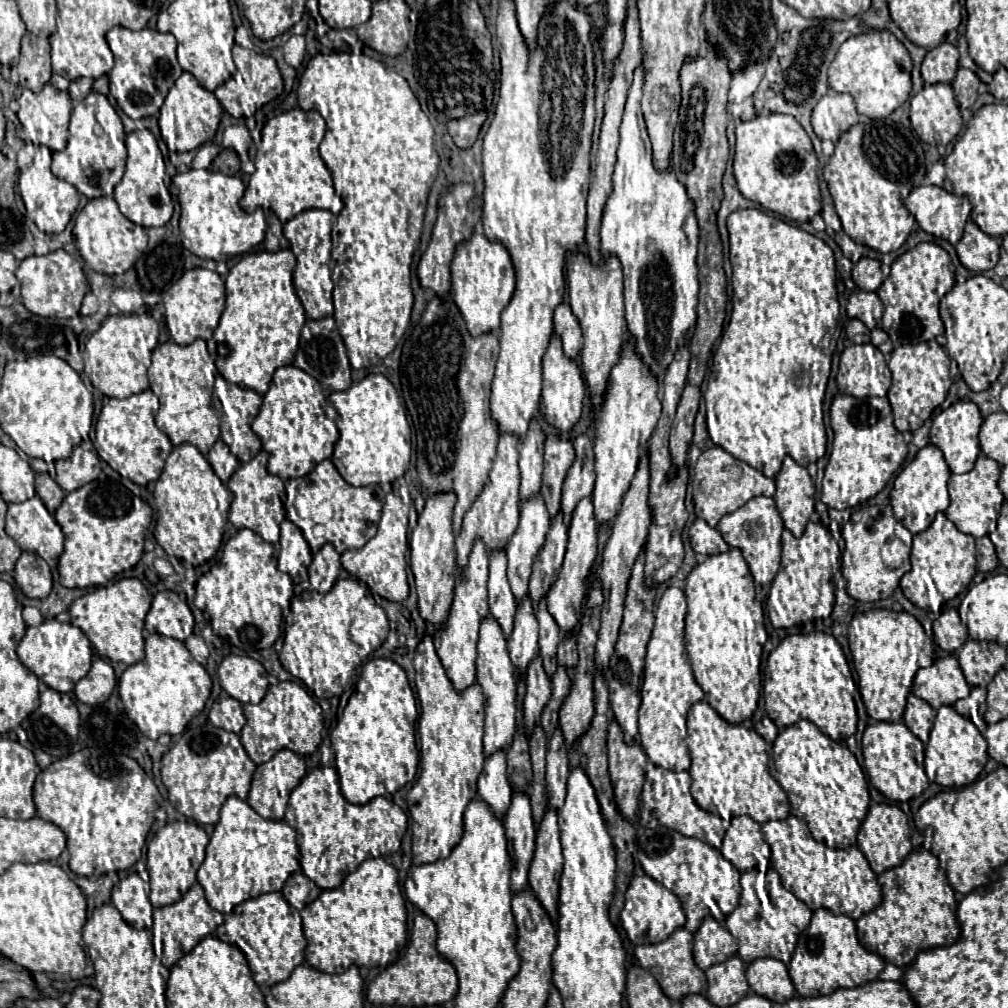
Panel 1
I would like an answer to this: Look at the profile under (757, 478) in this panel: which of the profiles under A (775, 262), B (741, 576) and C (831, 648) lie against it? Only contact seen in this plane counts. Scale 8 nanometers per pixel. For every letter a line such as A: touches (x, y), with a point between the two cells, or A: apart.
A: touches (743, 460)
B: apart
C: apart

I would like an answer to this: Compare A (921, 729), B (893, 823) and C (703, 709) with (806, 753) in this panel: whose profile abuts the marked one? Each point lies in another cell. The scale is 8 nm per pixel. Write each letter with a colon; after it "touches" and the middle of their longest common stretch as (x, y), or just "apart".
A: apart
B: touches (861, 823)
C: touches (777, 780)

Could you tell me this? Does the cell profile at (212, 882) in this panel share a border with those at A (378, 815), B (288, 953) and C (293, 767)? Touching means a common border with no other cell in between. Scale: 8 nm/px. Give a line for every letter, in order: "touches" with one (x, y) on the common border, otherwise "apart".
A: touches (295, 842)
B: touches (252, 898)
C: touches (259, 814)

